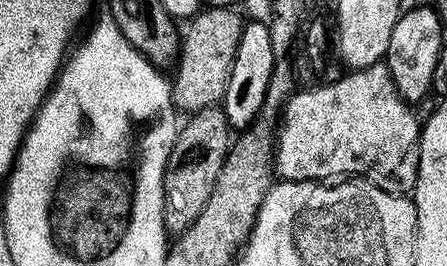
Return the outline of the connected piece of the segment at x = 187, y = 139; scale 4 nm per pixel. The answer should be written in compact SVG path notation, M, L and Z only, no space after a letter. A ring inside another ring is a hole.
M217 105L193 112L183 120L172 142L164 174L164 229L175 237L198 221L198 213L214 193L214 181L222 173L222 165L230 150L230 128L223 106Z

